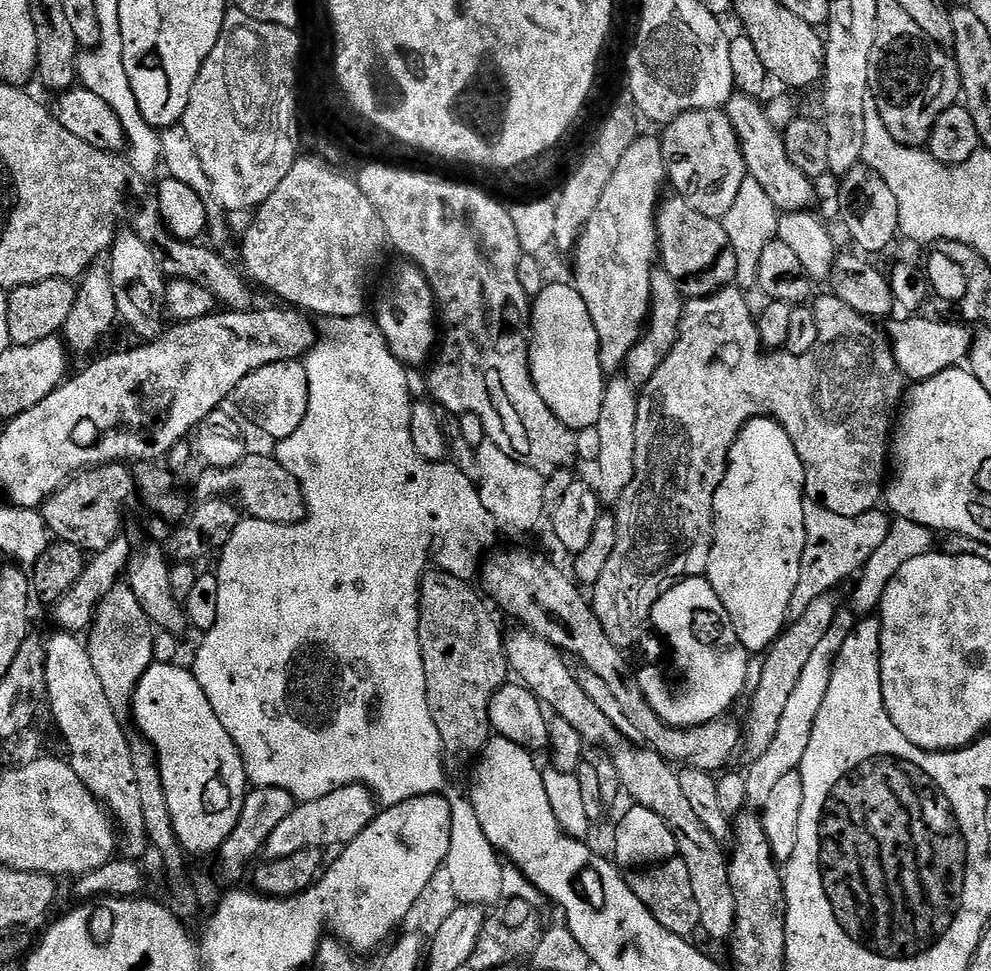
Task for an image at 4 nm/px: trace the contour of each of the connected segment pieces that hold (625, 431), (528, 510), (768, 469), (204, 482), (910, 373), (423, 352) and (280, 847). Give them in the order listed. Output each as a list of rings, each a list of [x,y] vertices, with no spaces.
[[[612,378],[605,383],[602,398],[602,414],[598,414],[596,428],[602,446],[594,463],[594,468],[600,471],[594,479],[596,494],[601,505],[615,506],[619,504],[626,486],[630,486],[630,478],[634,478],[634,454],[636,439],[634,426],[638,422],[638,388],[627,378]]]
[[[485,442],[476,448],[476,461],[480,500],[487,506],[489,514],[496,521],[501,525],[509,524],[512,528],[532,528],[543,516],[545,519],[545,473],[510,458],[506,450],[491,442]]]
[[[757,416],[751,420],[738,434],[734,446],[728,451],[728,469],[714,494],[714,514],[712,515],[712,549],[710,550],[710,562],[706,569],[706,578],[718,594],[722,606],[726,606],[726,614],[730,614],[730,622],[742,642],[742,646],[750,654],[767,653],[774,641],[779,638],[789,623],[788,607],[790,598],[794,598],[794,586],[798,586],[798,570],[802,566],[802,550],[806,546],[806,526],[804,525],[804,505],[806,503],[806,481],[804,478],[804,467],[798,458],[798,450],[794,450],[794,442],[790,442],[790,434],[777,420],[766,416]]]
[[[249,454],[229,468],[205,467],[203,471],[204,473],[196,480],[197,497],[235,498],[243,505],[246,512],[246,507],[248,507],[247,515],[251,519],[260,522],[297,524],[306,515],[302,486],[297,482],[296,476],[290,474],[290,470],[286,470],[276,461],[275,455],[255,456],[255,454]]]
[[[916,314],[911,318],[904,318],[908,320],[887,325],[886,328],[900,371],[912,382],[929,380],[946,370],[963,365],[972,350],[973,333],[967,332],[963,323],[960,325],[951,324],[948,320],[923,320],[922,317],[923,315]]]
[[[414,263],[404,265],[388,280],[388,289],[376,304],[374,319],[393,354],[405,366],[427,365],[438,348],[438,305],[426,274]]]
[[[351,784],[335,788],[330,794],[323,798],[314,798],[297,803],[286,818],[266,838],[264,850],[262,853],[264,860],[277,860],[278,858],[287,858],[290,854],[298,854],[298,850],[307,848],[319,848],[321,850],[339,849],[345,844],[349,844],[376,816],[378,811],[377,801],[372,792],[365,784]]]

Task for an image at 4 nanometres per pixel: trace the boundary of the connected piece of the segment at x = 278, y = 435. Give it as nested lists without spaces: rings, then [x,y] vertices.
[[[283,360],[274,362],[270,366],[262,366],[262,370],[254,370],[254,374],[250,374],[246,378],[242,378],[242,382],[238,382],[234,393],[235,400],[237,406],[244,411],[243,419],[257,424],[266,435],[273,436],[273,441],[279,442],[290,438],[290,434],[294,434],[294,430],[298,430],[298,426],[302,426],[302,418],[306,418],[308,379],[303,363],[300,360]]]

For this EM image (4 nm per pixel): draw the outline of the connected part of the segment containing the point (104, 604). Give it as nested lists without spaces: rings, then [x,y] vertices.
[[[126,582],[112,587],[93,615],[93,623],[86,636],[88,653],[94,663],[95,673],[102,682],[106,700],[123,724],[131,719],[132,695],[142,674],[155,661],[154,634],[156,630],[152,621]]]

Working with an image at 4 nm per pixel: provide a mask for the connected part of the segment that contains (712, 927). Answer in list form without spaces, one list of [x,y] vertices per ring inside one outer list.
[[[516,626],[516,629],[510,631],[504,637],[504,653],[508,655],[508,666],[513,673],[516,672],[519,683],[527,687],[536,695],[541,704],[547,706],[555,715],[566,718],[566,722],[570,722],[578,734],[585,742],[585,745],[596,748],[604,748],[607,759],[614,766],[614,770],[618,774],[620,783],[625,793],[629,792],[633,796],[635,803],[642,807],[649,808],[655,814],[665,820],[666,825],[674,834],[676,839],[676,851],[678,856],[684,860],[686,866],[689,867],[691,889],[694,890],[695,901],[698,902],[699,917],[701,919],[700,928],[702,932],[709,936],[712,940],[727,941],[732,935],[732,931],[736,929],[736,899],[734,898],[734,890],[730,886],[730,878],[728,877],[729,857],[722,849],[721,841],[714,838],[714,834],[710,834],[710,830],[706,830],[706,826],[702,826],[702,822],[698,819],[698,814],[694,814],[694,810],[690,807],[690,802],[686,798],[686,794],[682,794],[682,786],[680,785],[680,777],[677,769],[673,767],[669,761],[661,758],[653,748],[641,746],[639,743],[633,742],[625,738],[614,726],[614,722],[610,722],[610,718],[606,718],[606,714],[602,714],[602,710],[598,710],[598,706],[594,706],[594,702],[590,702],[590,694],[586,694],[586,690],[582,690],[580,685],[580,677],[567,664],[565,653],[551,644],[549,640],[544,640],[537,636],[534,632],[529,632],[523,626]]]

